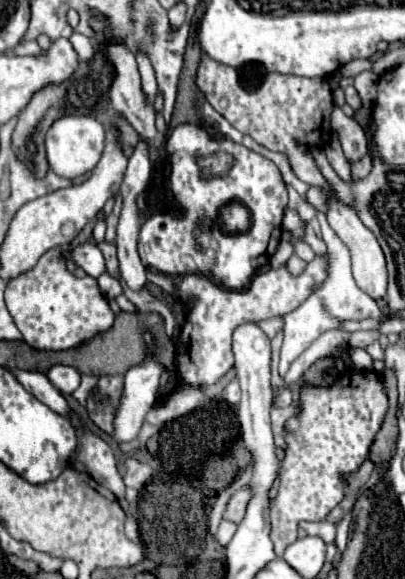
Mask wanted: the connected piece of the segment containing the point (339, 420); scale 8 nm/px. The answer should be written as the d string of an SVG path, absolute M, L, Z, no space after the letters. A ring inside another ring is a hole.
M349 370L337 378L331 386L305 386L299 396L299 408L293 418L285 422L285 458L281 466L281 478L277 496L271 506L271 540L275 544L275 554L281 558L283 550L297 540L297 524L301 520L325 520L325 516L345 498L343 476L357 472L365 462L371 442L379 432L385 412L389 408L389 398L383 380L377 372Z

